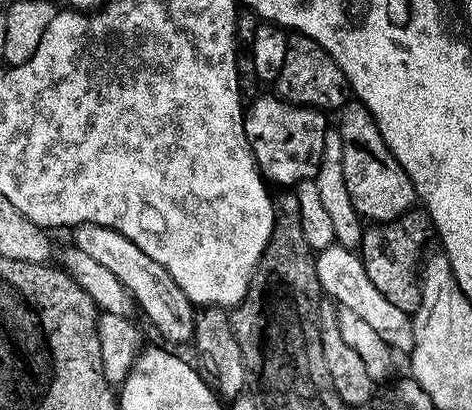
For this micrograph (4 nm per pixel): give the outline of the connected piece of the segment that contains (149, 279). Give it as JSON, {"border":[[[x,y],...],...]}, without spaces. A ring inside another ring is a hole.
{"border":[[[83,223],[79,227],[72,228],[71,235],[73,235],[72,246],[78,247],[114,273],[132,295],[140,314],[145,314],[157,326],[157,331],[166,339],[164,340],[166,344],[188,344],[192,340],[195,305],[185,296],[183,289],[175,285],[171,273],[167,273],[167,269],[163,269],[159,261],[151,261],[151,257],[147,257],[147,253],[143,253],[139,245],[135,245],[110,227]]]}

